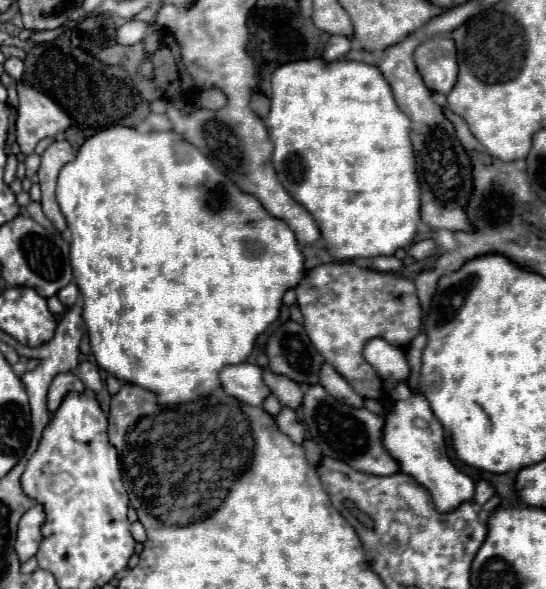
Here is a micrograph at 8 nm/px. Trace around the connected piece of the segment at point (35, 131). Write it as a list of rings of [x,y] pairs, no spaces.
[[[18,86],[16,138],[24,156],[30,156],[42,138],[58,136],[66,132],[68,126],[70,118],[56,102],[32,86]]]

